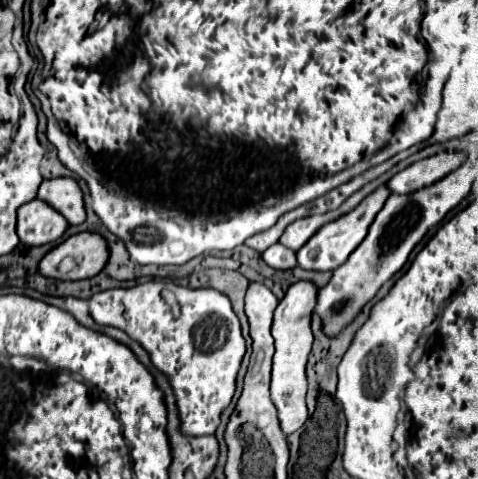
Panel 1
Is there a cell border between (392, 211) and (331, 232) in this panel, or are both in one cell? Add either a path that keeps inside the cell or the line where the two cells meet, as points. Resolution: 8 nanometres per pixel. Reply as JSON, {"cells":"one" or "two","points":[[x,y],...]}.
{"cells":"two","points":[[333,272],[338,267],[343,266],[347,262],[348,257],[360,246],[360,243],[363,243],[372,221],[374,221],[391,193]]}

